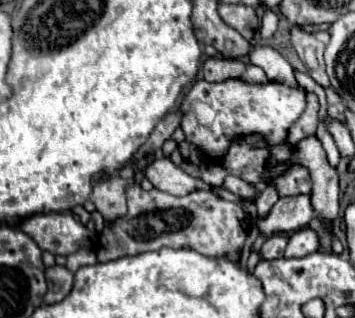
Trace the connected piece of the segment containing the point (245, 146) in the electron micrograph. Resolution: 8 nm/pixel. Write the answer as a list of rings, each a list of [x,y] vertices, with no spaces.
[[[246,134],[242,138],[234,138],[222,156],[222,166],[234,174],[254,184],[258,192],[264,190],[264,182],[260,178],[266,162],[270,158],[270,146],[262,134]]]

